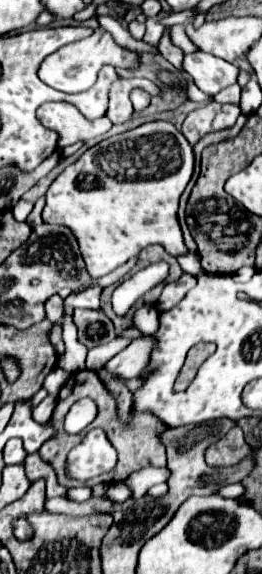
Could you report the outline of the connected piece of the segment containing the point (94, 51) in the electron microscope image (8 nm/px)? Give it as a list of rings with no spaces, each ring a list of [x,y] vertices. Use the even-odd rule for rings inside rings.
[[[97,27],[91,37],[81,39],[77,43],[69,43],[65,47],[57,49],[55,53],[51,53],[49,57],[45,57],[45,61],[41,63],[41,69],[39,69],[39,79],[43,83],[47,83],[49,87],[63,91],[63,93],[81,93],[95,85],[97,73],[103,65],[135,69],[139,65],[139,57],[137,57],[137,53],[117,45],[113,41],[111,33],[107,33],[103,27]]]

